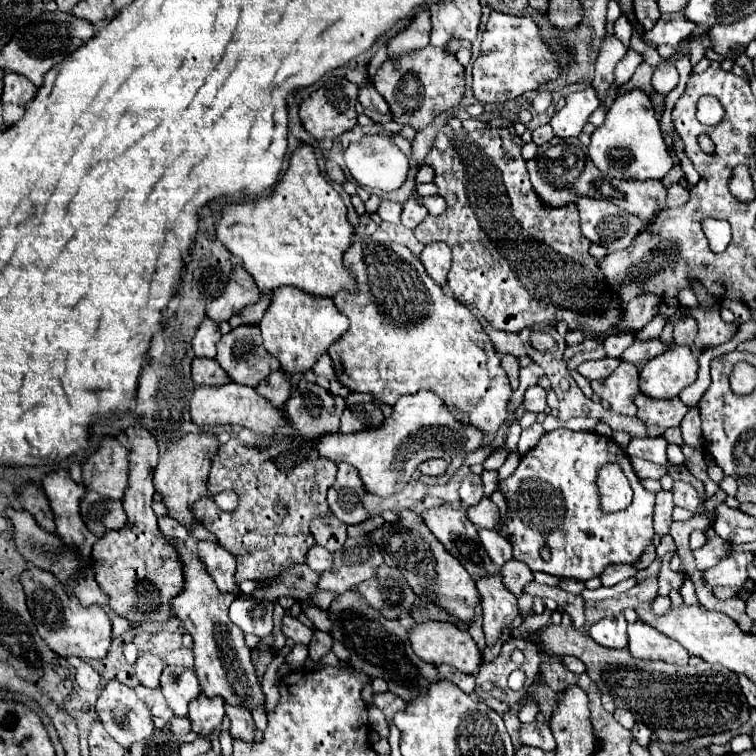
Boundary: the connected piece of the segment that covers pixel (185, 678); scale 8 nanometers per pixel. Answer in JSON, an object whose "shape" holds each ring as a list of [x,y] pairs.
{"shape":[[[168,665],[162,671],[160,687],[162,687],[162,693],[168,701],[168,705],[174,709],[174,713],[178,717],[186,717],[188,703],[194,701],[194,697],[198,697],[202,693],[196,673],[192,669],[180,667],[180,665],[174,665],[174,667]]]}

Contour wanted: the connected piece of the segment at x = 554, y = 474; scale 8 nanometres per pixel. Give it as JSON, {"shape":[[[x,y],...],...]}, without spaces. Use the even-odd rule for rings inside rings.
{"shape":[[[556,429],[550,433],[544,433],[540,443],[530,449],[522,459],[518,469],[500,483],[500,491],[508,503],[508,515],[506,515],[506,527],[512,535],[512,547],[514,557],[530,567],[530,571],[542,571],[556,575],[560,579],[578,579],[588,581],[592,577],[600,577],[602,571],[608,565],[636,565],[636,561],[642,557],[648,545],[652,545],[654,529],[652,529],[652,511],[654,511],[654,493],[646,491],[636,477],[632,463],[622,451],[614,439],[598,435],[598,433],[582,433],[582,431],[570,431],[570,429]],[[616,463],[622,467],[624,475],[630,479],[630,485],[634,489],[634,499],[630,503],[630,509],[622,509],[616,513],[604,513],[600,507],[600,493],[598,493],[598,471],[600,467]],[[542,549],[550,551],[550,559],[542,559]]]}

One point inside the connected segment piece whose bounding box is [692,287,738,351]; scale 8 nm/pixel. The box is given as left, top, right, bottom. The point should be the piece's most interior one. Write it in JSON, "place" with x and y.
{"place":[712,331]}

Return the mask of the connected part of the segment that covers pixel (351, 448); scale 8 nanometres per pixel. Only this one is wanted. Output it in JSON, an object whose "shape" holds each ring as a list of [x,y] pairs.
{"shape":[[[420,391],[420,393],[414,393],[414,395],[400,397],[396,401],[396,405],[394,405],[392,417],[388,417],[378,429],[358,431],[358,433],[350,433],[350,435],[328,433],[328,435],[320,437],[318,453],[326,455],[328,459],[332,459],[336,463],[344,461],[344,463],[354,465],[358,469],[358,473],[360,473],[360,479],[364,483],[366,493],[376,495],[376,497],[390,497],[394,493],[400,493],[410,483],[410,479],[416,475],[418,465],[422,461],[434,459],[434,457],[452,459],[456,455],[464,455],[464,453],[476,451],[478,447],[482,447],[482,441],[484,441],[482,433],[478,433],[476,429],[464,427],[458,421],[454,421],[454,417],[446,411],[446,407],[444,407],[444,403],[440,401],[438,395],[434,395],[432,391]]]}

